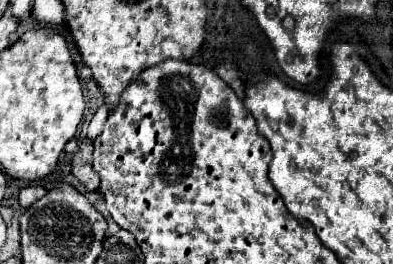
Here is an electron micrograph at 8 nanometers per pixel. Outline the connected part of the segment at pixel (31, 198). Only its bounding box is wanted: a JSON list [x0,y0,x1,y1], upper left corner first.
[19,184,47,208]

